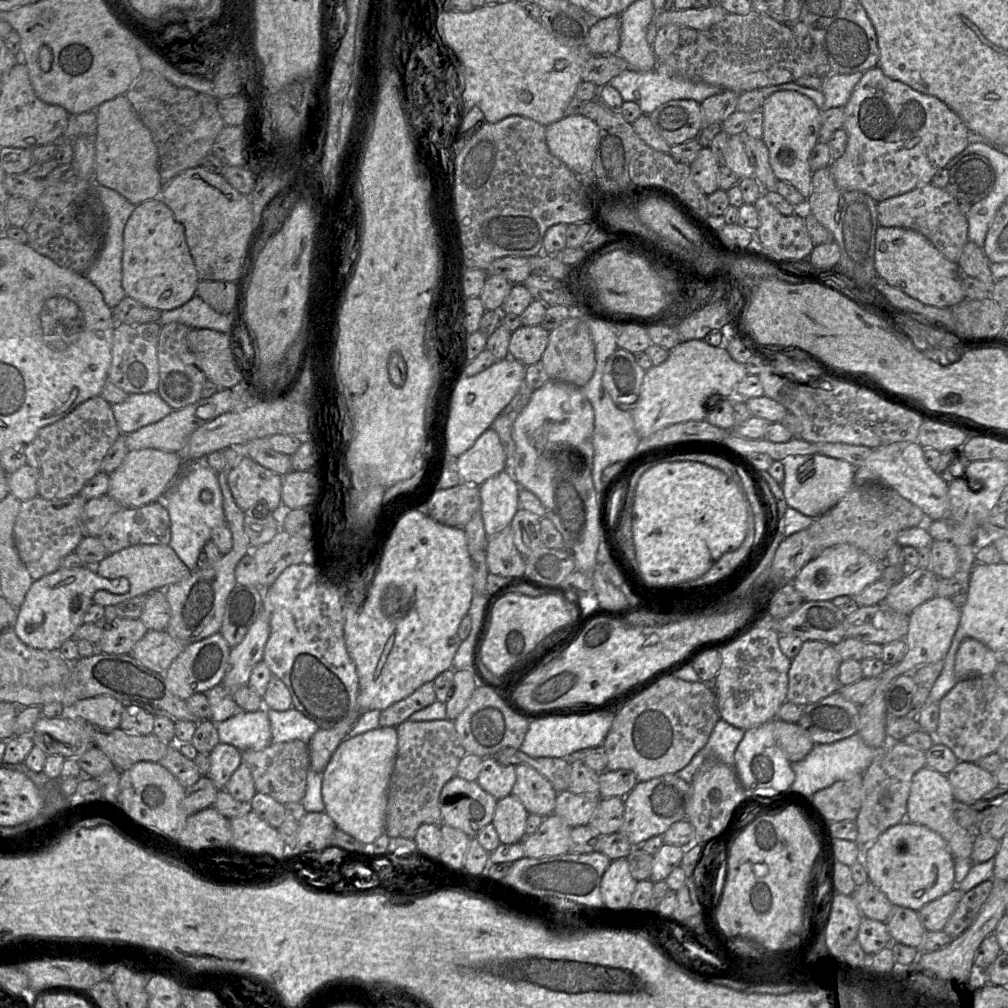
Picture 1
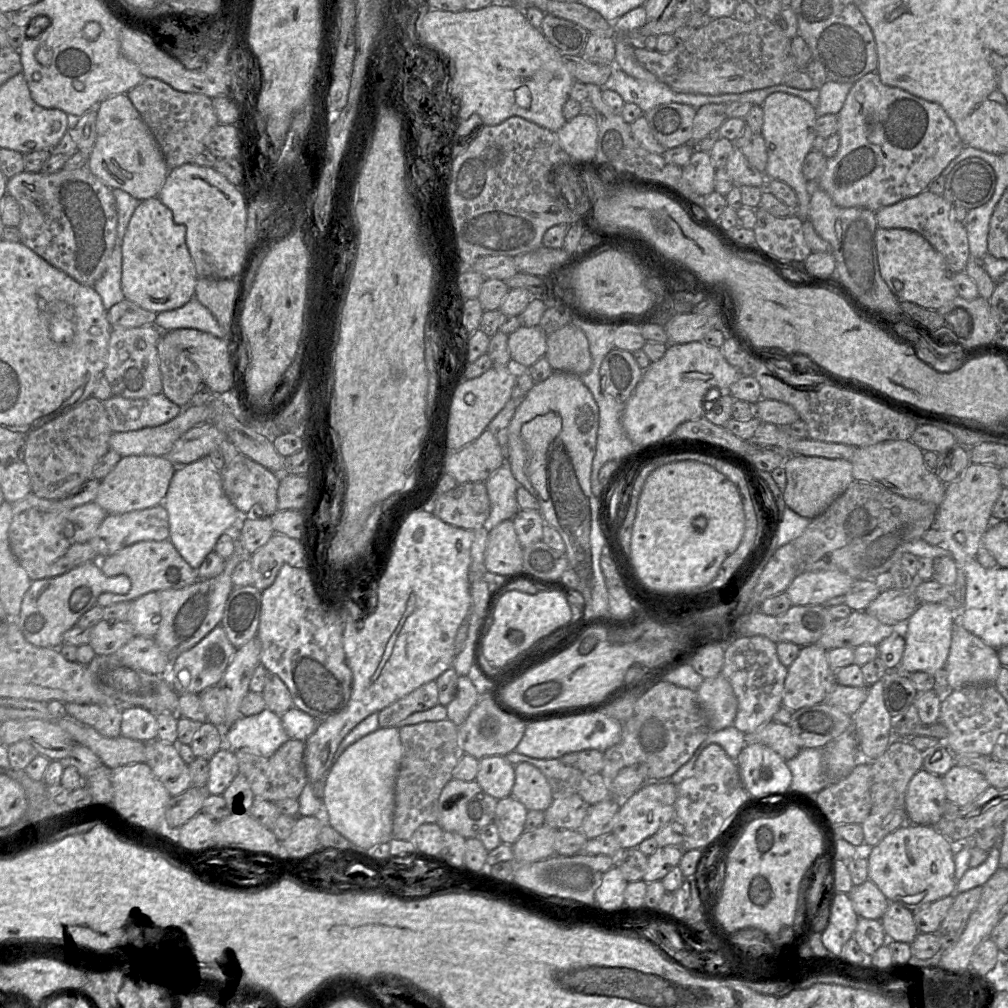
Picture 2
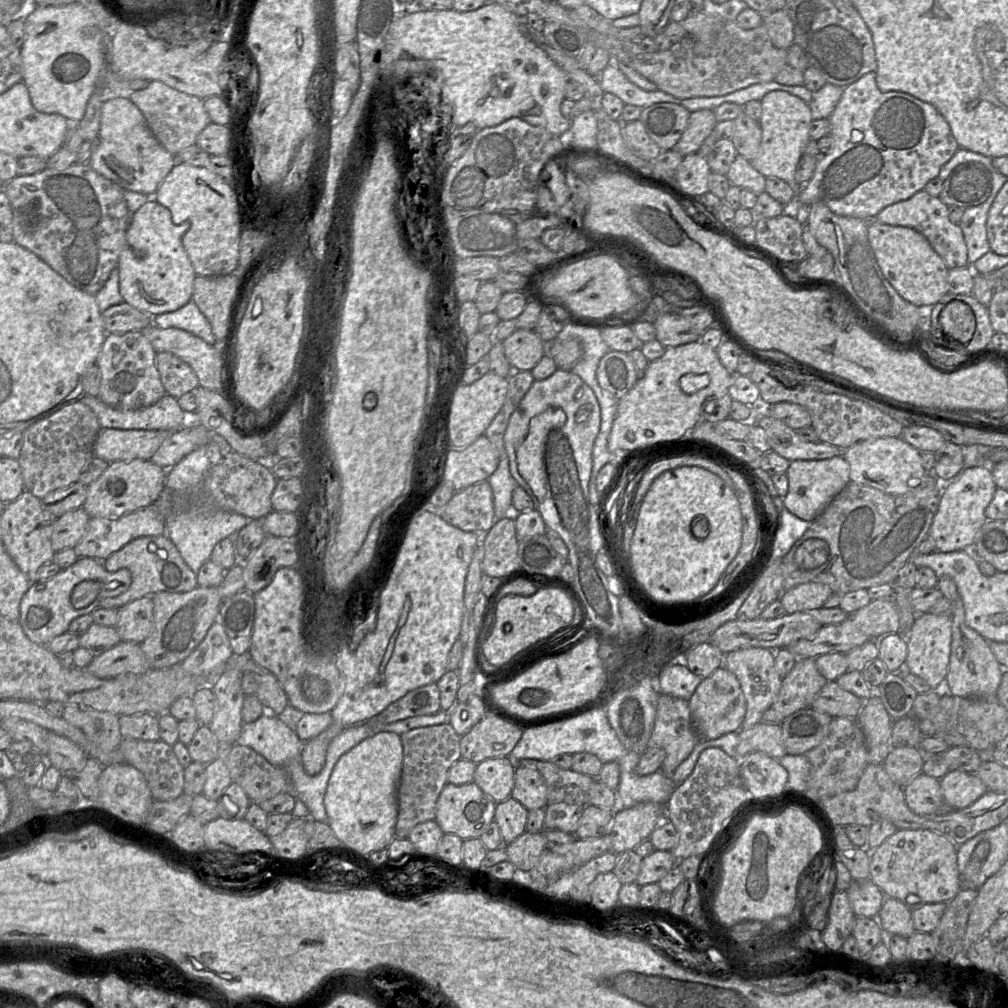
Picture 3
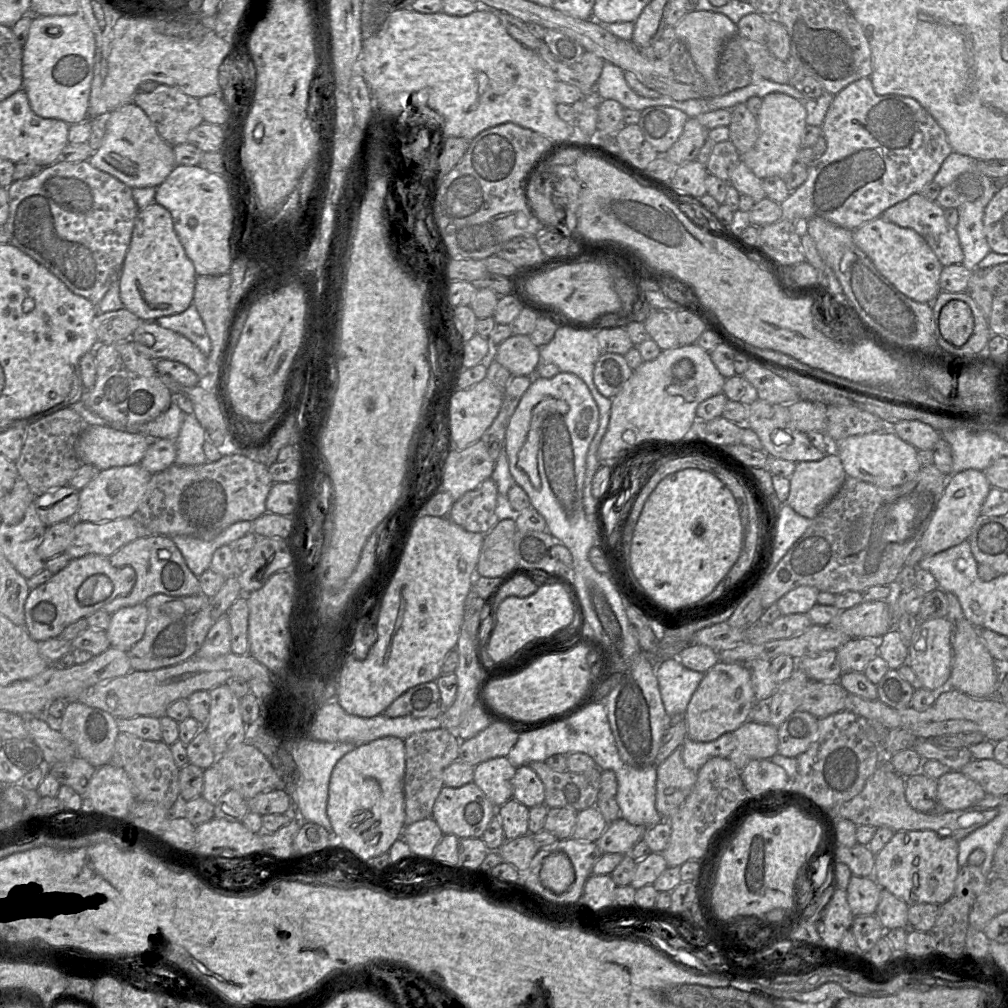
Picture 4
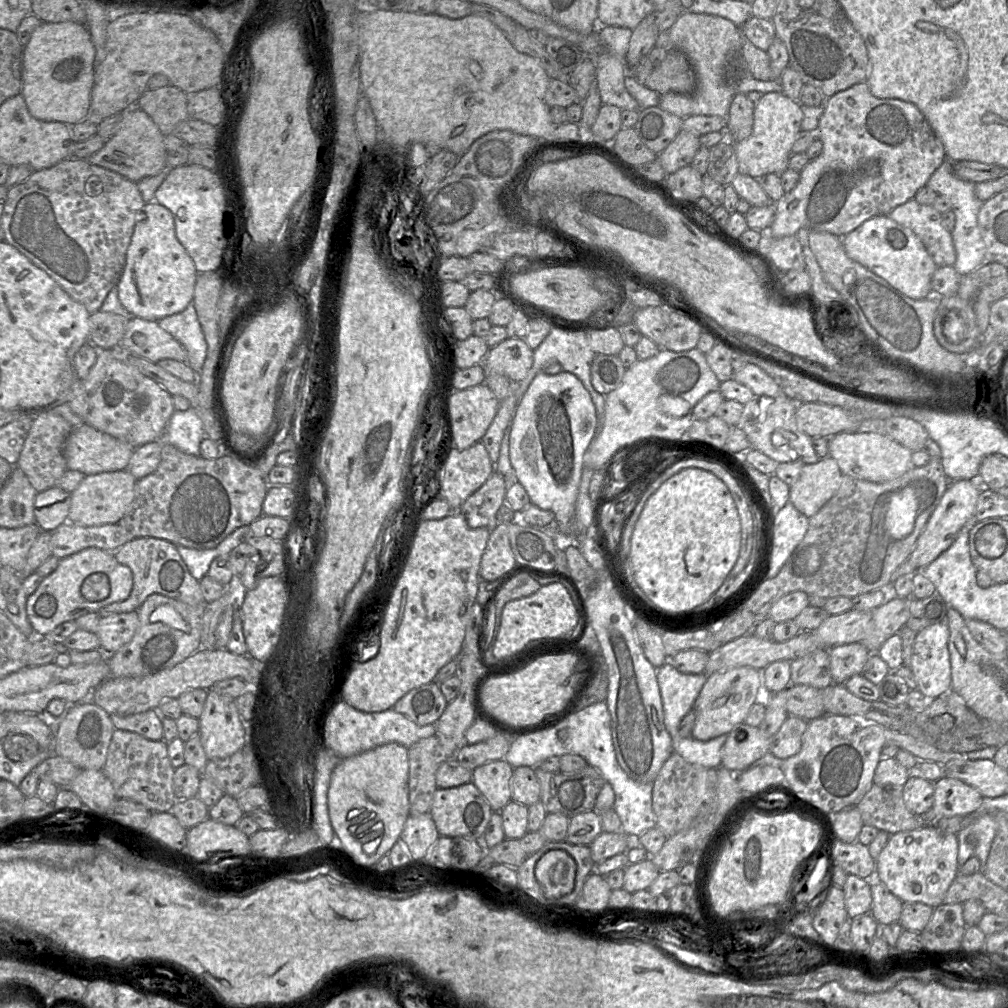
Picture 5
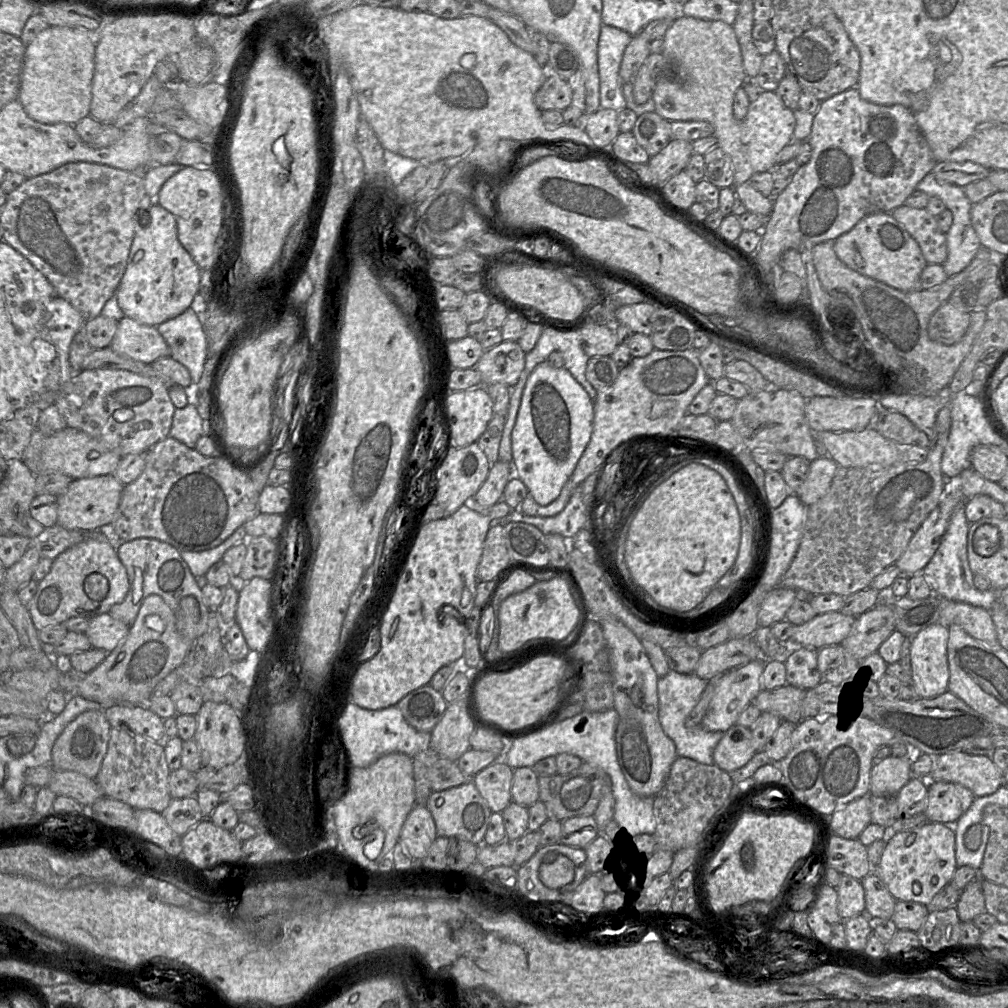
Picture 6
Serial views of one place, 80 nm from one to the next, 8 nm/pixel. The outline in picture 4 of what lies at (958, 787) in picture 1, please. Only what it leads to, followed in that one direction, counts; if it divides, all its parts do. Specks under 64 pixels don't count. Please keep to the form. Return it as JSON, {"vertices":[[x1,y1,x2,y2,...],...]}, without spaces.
{"vertices":[[948,770,937,781,938,809,940,811,963,810,986,796,981,785,961,771]]}

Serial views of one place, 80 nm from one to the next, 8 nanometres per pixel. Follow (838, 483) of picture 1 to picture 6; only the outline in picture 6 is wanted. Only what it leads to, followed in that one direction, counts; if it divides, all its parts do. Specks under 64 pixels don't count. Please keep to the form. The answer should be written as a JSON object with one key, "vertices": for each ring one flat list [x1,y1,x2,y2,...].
{"vertices":[[818,457,811,461,807,477,795,495,805,506,814,504,828,492,838,468,830,457]]}

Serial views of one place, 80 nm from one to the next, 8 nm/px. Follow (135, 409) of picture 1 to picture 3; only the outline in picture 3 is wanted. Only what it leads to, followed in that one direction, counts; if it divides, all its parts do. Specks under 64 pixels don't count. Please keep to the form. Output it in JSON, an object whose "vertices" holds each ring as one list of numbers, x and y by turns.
{"vertices":[[166,394,155,404,137,410,111,407,99,397,80,399,96,414,101,428,119,430,165,430,176,432,188,425,188,415,176,398]]}

